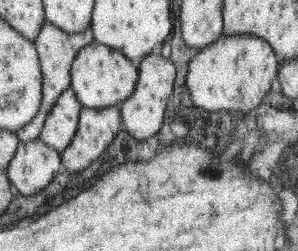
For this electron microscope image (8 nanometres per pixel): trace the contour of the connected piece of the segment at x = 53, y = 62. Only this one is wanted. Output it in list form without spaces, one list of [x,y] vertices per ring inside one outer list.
[[[44,23],[43,29],[39,31],[39,35],[35,38],[35,50],[38,52],[39,68],[42,75],[42,95],[40,97],[41,107],[39,113],[35,115],[28,123],[25,123],[23,129],[16,131],[16,135],[22,141],[33,141],[38,139],[45,118],[48,117],[51,107],[60,98],[64,90],[69,89],[71,85],[71,65],[77,57],[77,53],[83,47],[86,47],[94,40],[94,36],[90,27],[83,29],[80,33],[66,33],[54,24]]]

